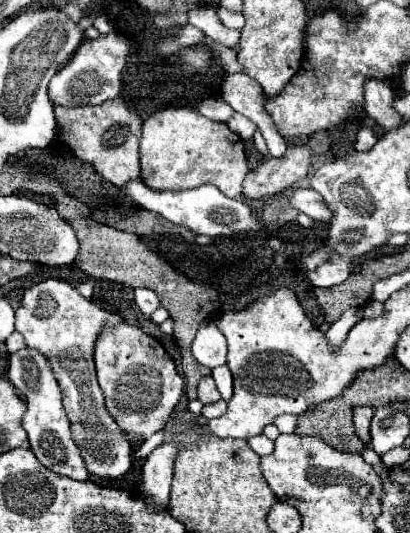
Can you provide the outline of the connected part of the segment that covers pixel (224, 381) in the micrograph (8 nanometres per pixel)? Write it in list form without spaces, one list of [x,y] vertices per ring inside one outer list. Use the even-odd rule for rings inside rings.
[[[226,365],[216,367],[216,369],[212,369],[212,377],[216,381],[216,387],[218,387],[222,399],[230,401],[230,397],[232,397],[232,373],[230,373],[230,369]]]

